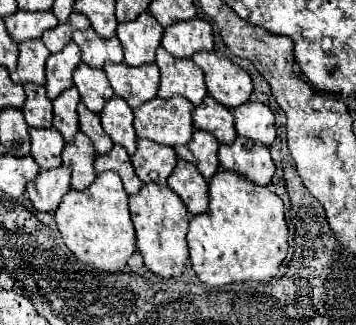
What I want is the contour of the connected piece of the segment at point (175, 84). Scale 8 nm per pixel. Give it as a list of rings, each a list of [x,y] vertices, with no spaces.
[[[162,46],[156,50],[156,64],[160,68],[160,98],[172,98],[176,94],[188,98],[194,106],[202,104],[206,92],[204,72],[190,58],[174,58]]]

